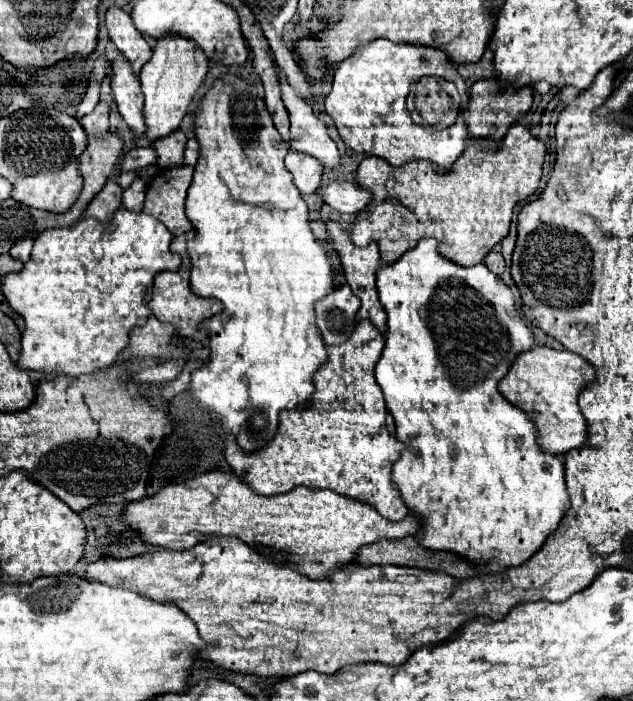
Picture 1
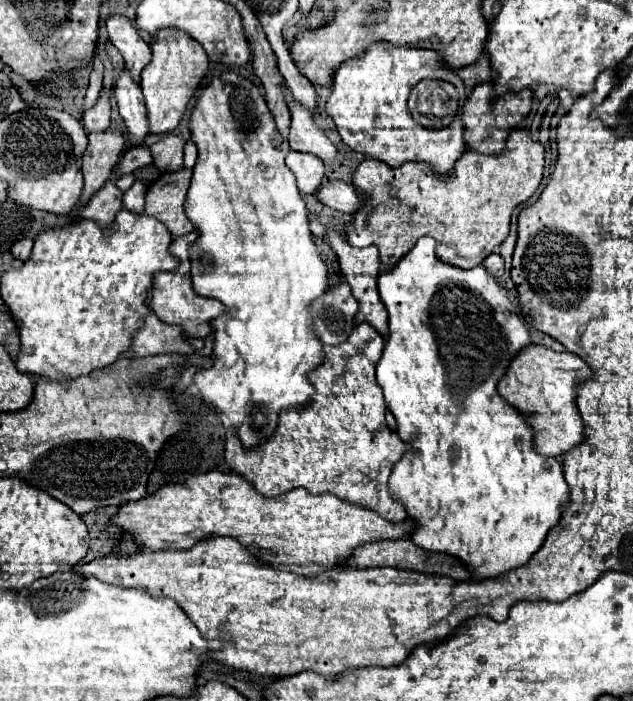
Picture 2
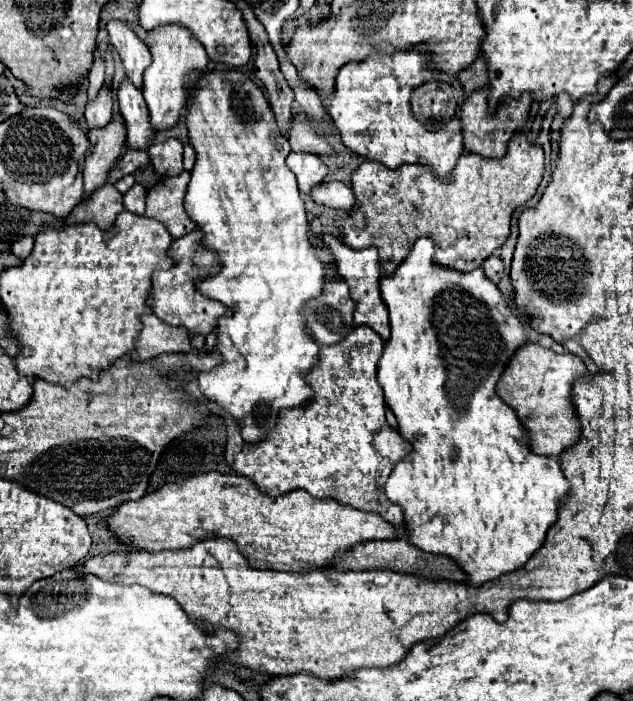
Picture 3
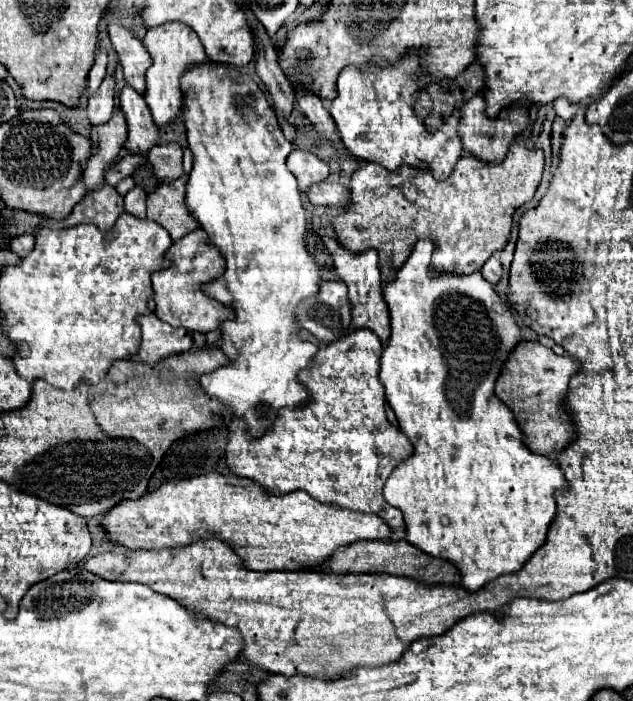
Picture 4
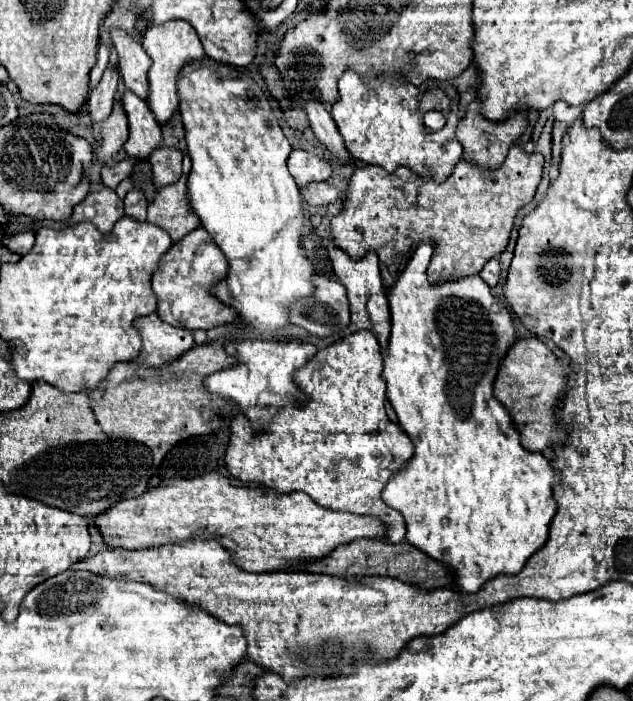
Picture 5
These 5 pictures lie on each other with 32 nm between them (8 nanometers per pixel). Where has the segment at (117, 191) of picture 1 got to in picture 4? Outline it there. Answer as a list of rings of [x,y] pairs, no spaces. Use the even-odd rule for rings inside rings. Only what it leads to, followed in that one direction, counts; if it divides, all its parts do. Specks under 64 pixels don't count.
[[[104,184],[100,190],[88,192],[84,196],[84,200],[74,206],[72,214],[66,220],[54,222],[54,228],[90,222],[90,224],[96,224],[102,232],[106,232],[106,230],[110,230],[114,226],[116,218],[122,212],[124,212],[122,196],[110,184]]]

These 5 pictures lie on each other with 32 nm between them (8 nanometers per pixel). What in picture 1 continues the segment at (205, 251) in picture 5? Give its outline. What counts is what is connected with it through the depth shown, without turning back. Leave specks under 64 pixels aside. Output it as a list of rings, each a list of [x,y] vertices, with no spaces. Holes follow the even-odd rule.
[[[194,230],[180,234],[172,240],[172,250],[178,252],[184,262],[182,268],[176,272],[160,272],[160,276],[154,278],[154,290],[152,290],[152,300],[148,302],[152,314],[160,320],[160,322],[172,322],[176,326],[176,334],[174,338],[178,340],[204,340],[206,332],[200,330],[200,322],[204,318],[210,318],[214,314],[218,314],[222,310],[222,304],[218,300],[208,300],[208,298],[200,298],[196,294],[190,292],[190,260],[188,260],[188,252],[184,248],[186,240],[190,240],[194,236]]]

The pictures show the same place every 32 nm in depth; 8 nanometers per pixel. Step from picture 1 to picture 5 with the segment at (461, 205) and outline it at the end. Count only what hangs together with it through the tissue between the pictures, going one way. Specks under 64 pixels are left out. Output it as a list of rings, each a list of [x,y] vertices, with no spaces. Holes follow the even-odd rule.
[[[522,142],[510,148],[500,168],[482,170],[474,162],[460,160],[450,178],[440,184],[428,176],[418,176],[406,166],[386,172],[382,166],[366,164],[356,168],[350,178],[344,210],[332,218],[332,238],[352,258],[362,258],[370,250],[376,252],[386,288],[396,282],[420,242],[434,242],[428,280],[440,282],[478,274],[494,254],[504,252],[508,246],[514,216],[534,198],[542,166],[544,156],[538,152],[528,154]]]

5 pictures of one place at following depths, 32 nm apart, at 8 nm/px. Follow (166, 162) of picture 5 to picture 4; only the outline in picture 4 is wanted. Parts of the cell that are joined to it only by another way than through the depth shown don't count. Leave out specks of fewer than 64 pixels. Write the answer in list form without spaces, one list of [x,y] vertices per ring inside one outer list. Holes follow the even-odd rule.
[[[178,142],[168,144],[156,144],[152,150],[148,150],[148,160],[154,166],[154,172],[158,180],[172,180],[180,178],[182,170],[182,146]]]

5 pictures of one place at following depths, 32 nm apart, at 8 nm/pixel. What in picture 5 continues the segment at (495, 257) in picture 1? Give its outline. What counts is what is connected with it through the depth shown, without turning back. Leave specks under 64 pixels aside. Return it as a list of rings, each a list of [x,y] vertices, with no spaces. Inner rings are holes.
[[[496,258],[488,260],[488,262],[486,262],[486,266],[482,268],[480,276],[482,276],[482,278],[486,278],[486,284],[496,286],[496,284],[498,284],[498,278],[500,278],[500,262],[498,262]]]

